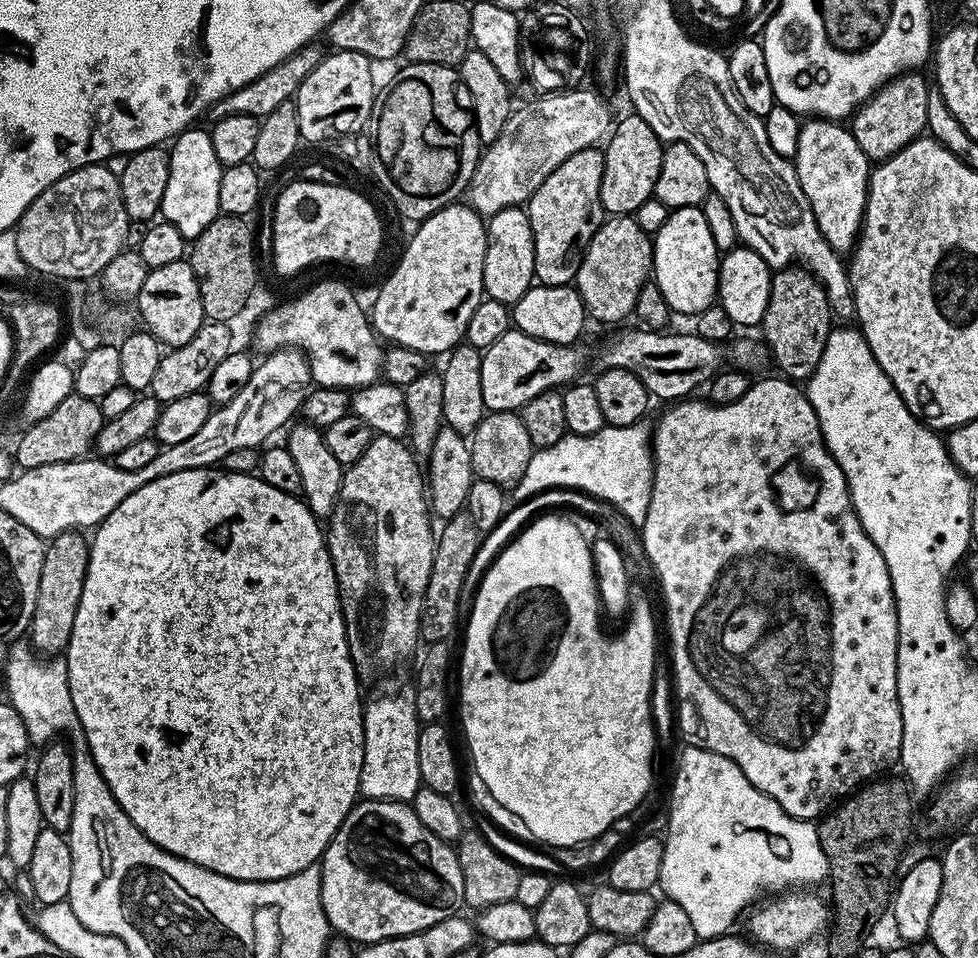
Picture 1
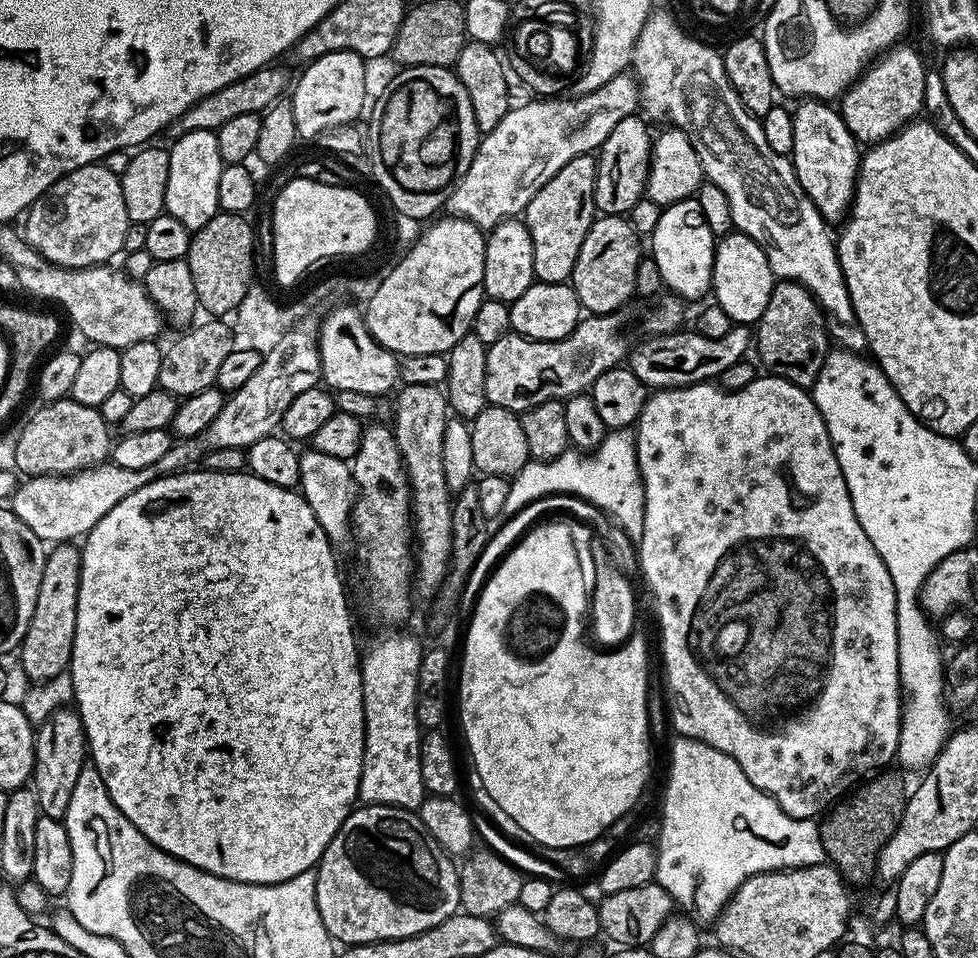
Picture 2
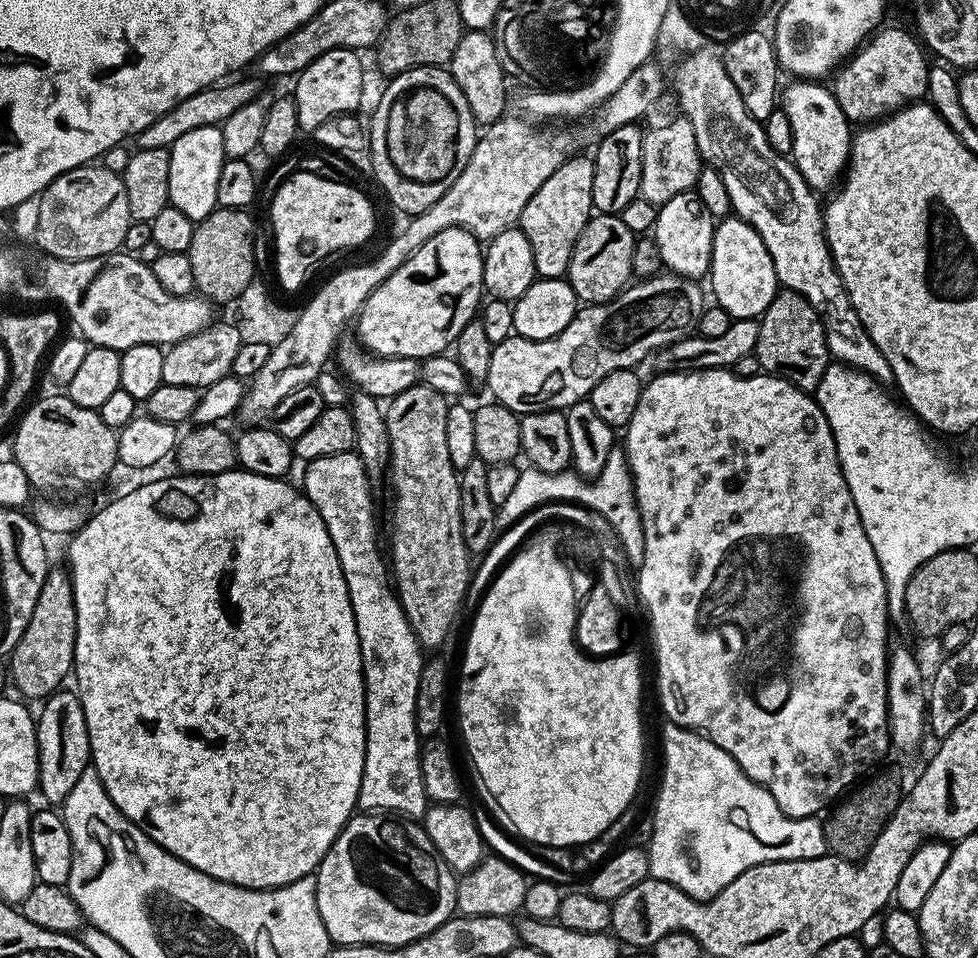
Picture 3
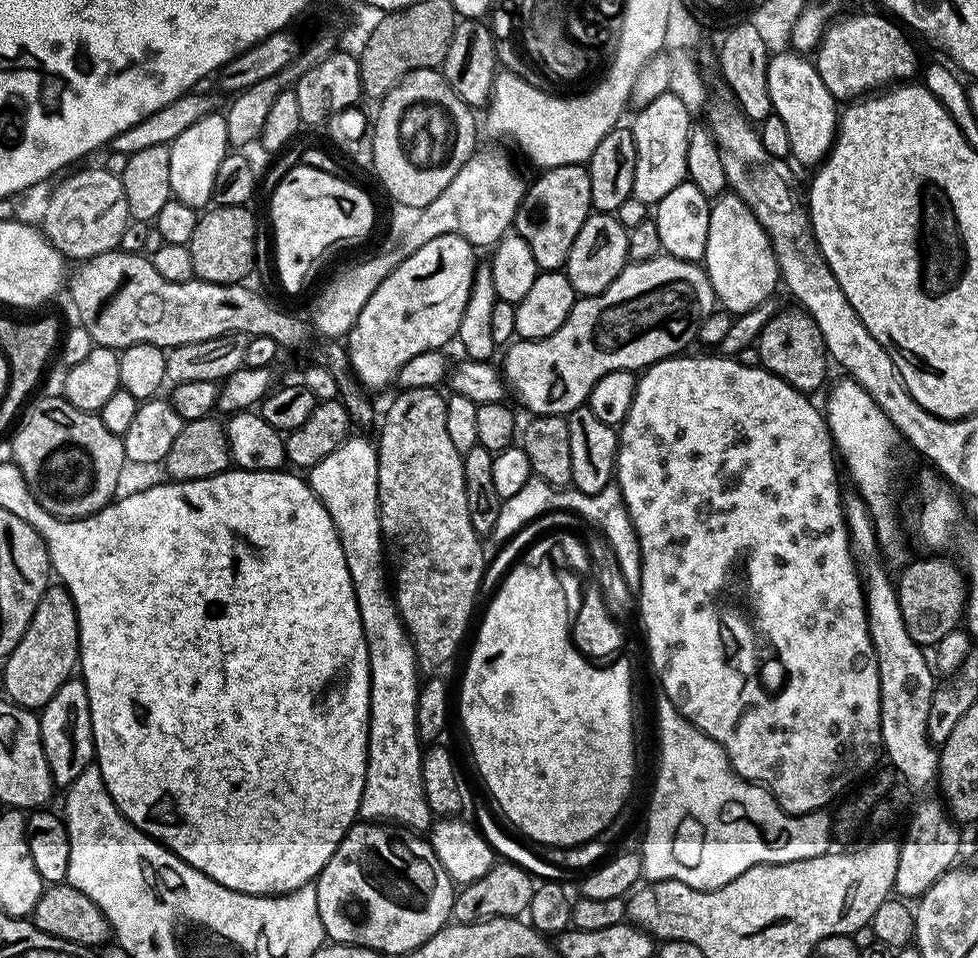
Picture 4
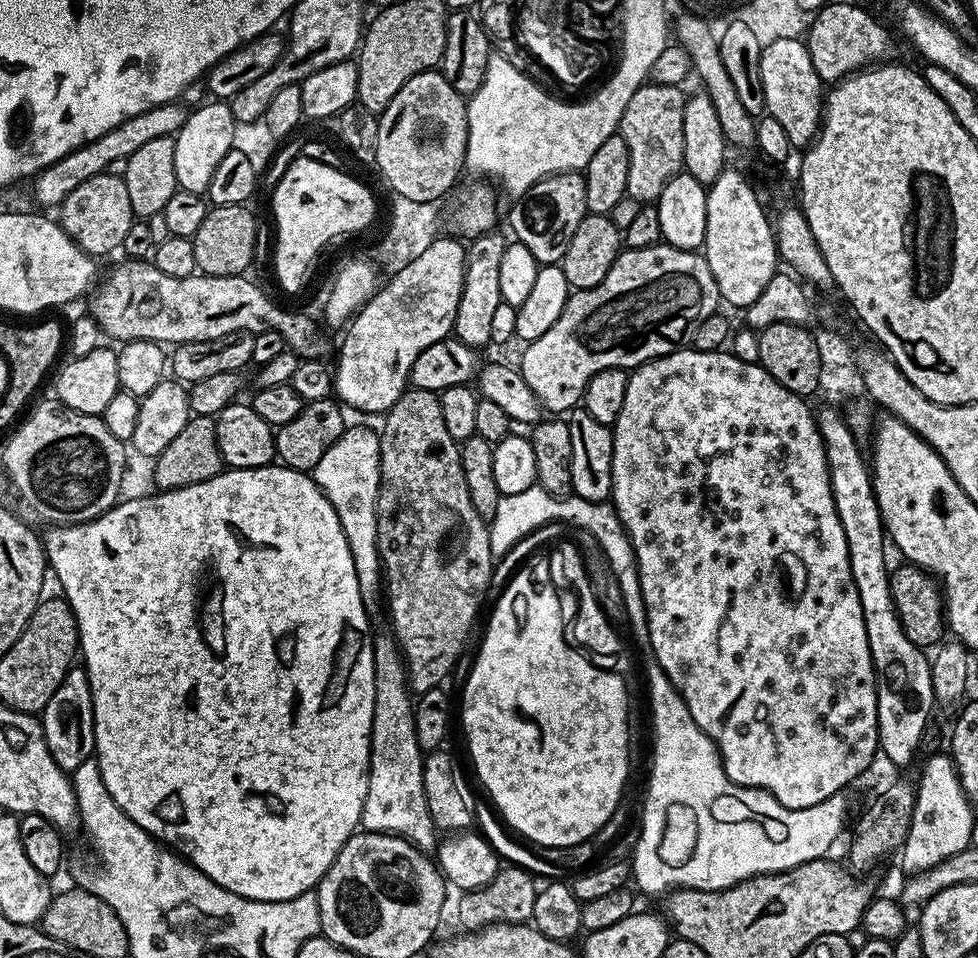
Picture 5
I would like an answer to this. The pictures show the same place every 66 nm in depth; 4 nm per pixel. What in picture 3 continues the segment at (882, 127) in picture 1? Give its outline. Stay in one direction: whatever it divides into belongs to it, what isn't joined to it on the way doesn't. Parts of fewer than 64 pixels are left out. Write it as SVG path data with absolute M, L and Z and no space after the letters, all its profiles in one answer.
M883 28L847 57L831 77L832 93L849 122L882 120L899 108L927 97L930 60L921 41L904 28Z

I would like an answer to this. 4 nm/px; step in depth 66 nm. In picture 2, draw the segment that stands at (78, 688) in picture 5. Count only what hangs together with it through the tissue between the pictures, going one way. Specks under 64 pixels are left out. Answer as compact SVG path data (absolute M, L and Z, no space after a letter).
M75 707L54 708L35 729L36 749L34 766L30 777L30 787L36 794L41 816L63 820L70 807L70 794L74 794L74 785L78 783L78 774L82 774L89 755L88 742L84 738L84 727L80 714Z

